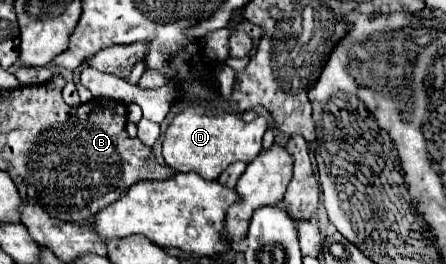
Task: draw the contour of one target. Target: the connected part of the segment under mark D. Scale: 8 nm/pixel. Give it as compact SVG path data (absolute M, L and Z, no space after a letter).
M194 104L192 107L182 109L170 123L170 127L166 129L162 141L162 155L166 165L170 165L174 171L178 173L198 173L200 177L204 177L206 181L214 181L218 179L218 175L232 163L232 161L244 161L250 163L260 151L262 151L262 135L268 129L268 121L266 117L258 115L254 121L244 123L240 117L236 117L234 113L225 113L222 109L204 106L202 104Z

